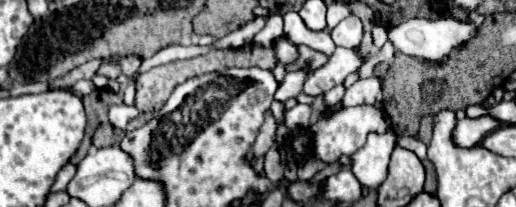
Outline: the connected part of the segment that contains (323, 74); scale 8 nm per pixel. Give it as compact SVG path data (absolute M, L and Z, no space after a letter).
M336 48L334 54L330 56L328 64L310 74L310 78L304 84L304 94L320 96L320 94L328 92L330 88L342 84L344 78L348 74L356 72L366 60L368 60L368 56L362 56L358 52L358 48Z

